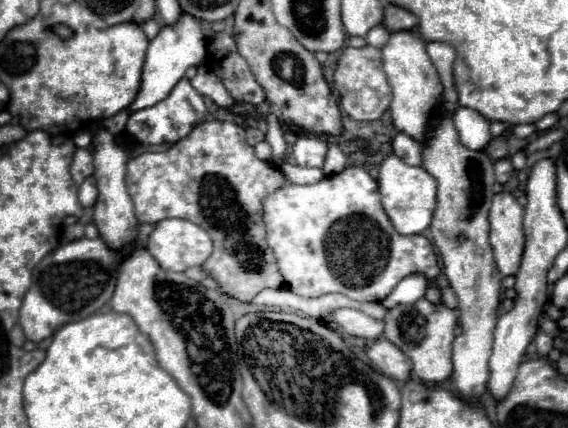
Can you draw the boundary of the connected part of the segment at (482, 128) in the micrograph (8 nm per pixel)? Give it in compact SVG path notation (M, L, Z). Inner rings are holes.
M460 106L454 114L454 122L456 122L460 142L464 146L468 146L470 150L486 150L486 146L492 140L490 120L480 116L476 110Z

